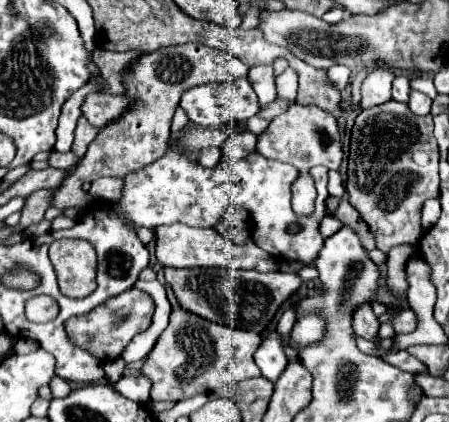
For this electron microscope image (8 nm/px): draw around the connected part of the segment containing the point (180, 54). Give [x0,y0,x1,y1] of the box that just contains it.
[74,43,248,181]

